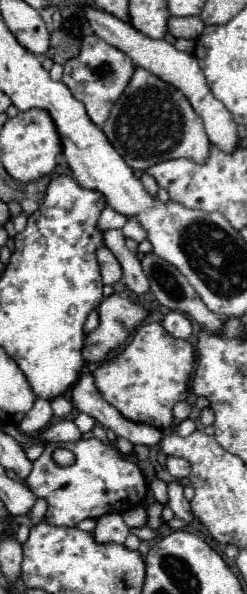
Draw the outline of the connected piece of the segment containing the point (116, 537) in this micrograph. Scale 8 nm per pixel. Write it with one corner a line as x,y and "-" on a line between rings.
119,513
103,515
97,519
97,527
93,531
93,537
97,543
123,543
129,535
129,525
123,521

